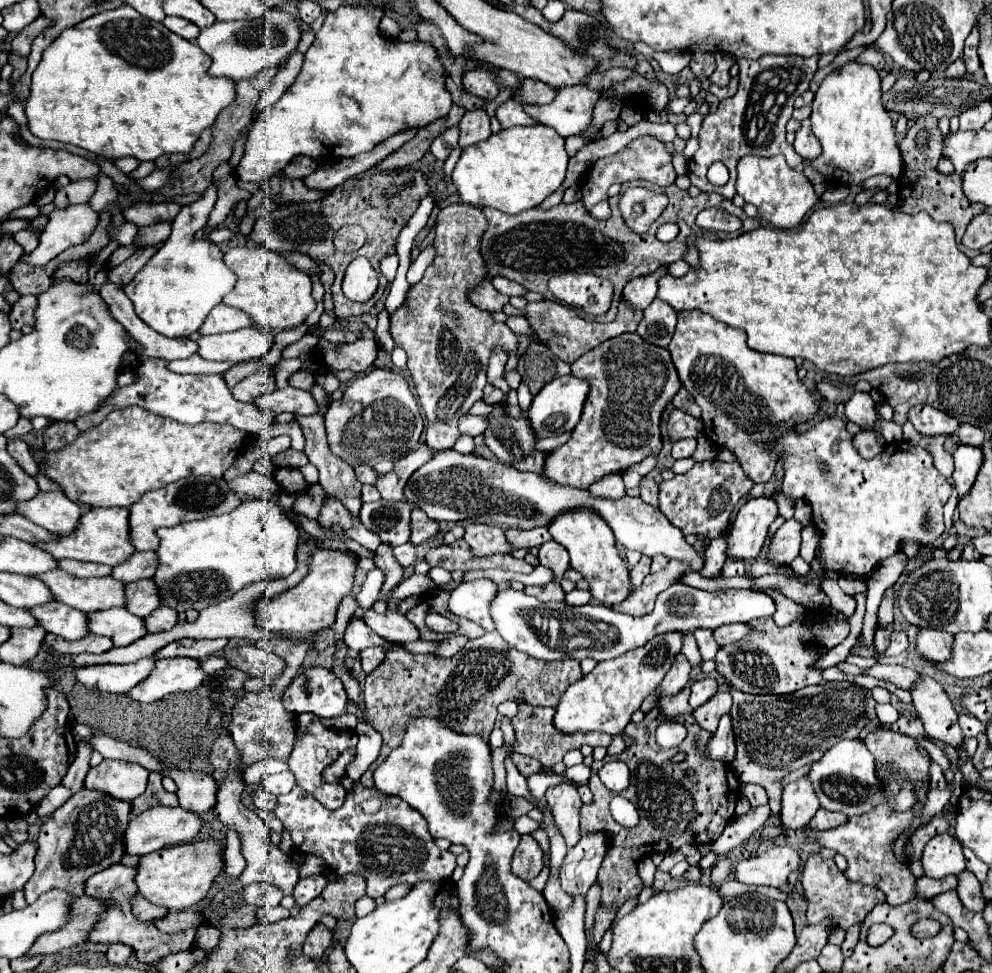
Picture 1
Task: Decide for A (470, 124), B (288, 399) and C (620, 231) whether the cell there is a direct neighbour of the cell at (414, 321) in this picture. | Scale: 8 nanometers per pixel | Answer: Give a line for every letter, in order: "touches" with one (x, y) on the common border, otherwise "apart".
A: apart
B: apart
C: touches (481, 240)

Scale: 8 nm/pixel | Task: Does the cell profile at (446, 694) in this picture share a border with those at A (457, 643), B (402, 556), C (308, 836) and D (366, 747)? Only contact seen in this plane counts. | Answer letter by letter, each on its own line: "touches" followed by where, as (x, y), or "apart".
A: touches (452, 655)
B: apart
C: touches (365, 786)
D: touches (379, 750)

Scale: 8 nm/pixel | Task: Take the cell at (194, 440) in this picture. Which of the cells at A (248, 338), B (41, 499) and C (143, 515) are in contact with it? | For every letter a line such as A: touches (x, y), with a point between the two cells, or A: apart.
A: apart
B: touches (69, 498)
C: touches (174, 481)

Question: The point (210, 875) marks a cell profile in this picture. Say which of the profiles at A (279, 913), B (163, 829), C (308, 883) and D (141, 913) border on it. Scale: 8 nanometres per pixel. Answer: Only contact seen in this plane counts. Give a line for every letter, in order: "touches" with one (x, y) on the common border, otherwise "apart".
A: apart
B: touches (167, 847)
C: apart
D: touches (152, 901)

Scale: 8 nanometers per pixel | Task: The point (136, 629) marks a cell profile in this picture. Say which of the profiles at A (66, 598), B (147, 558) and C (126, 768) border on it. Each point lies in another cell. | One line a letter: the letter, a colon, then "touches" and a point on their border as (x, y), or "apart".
A: touches (106, 609)
B: apart
C: apart

